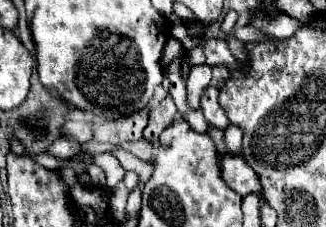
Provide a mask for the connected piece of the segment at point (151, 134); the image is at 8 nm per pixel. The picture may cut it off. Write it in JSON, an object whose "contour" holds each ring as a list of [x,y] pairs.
{"contour":[[[167,96],[165,100],[161,100],[159,108],[149,114],[149,124],[147,124],[145,132],[143,132],[143,136],[145,136],[149,142],[157,142],[159,134],[175,120],[175,114],[177,114],[175,102],[173,102],[171,96]]]}

